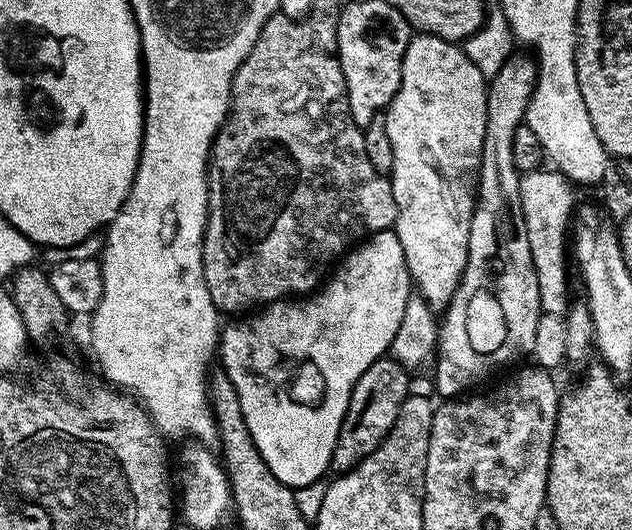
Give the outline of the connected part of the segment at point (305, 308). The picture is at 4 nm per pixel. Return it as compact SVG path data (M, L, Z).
M395 228L371 233L354 250L356 253L349 252L343 258L345 261L337 267L336 274L333 277L331 274L315 295L277 299L247 315L237 316L240 317L237 321L225 320L220 327L216 344L218 369L224 372L224 381L240 408L239 424L262 463L266 463L278 479L297 487L325 472L354 379L358 379L370 363L387 354L390 339L394 339L394 331L398 331L398 323L402 323L402 311L410 300L406 259Z

